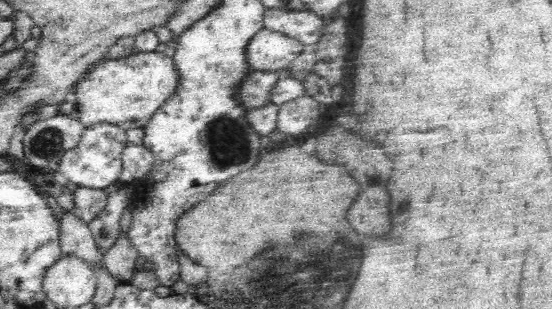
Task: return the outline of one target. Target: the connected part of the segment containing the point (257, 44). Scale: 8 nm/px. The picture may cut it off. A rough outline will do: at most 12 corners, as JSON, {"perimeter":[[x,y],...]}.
{"perimeter":[[261,28],[242,53],[250,70],[274,72],[305,48]]}

